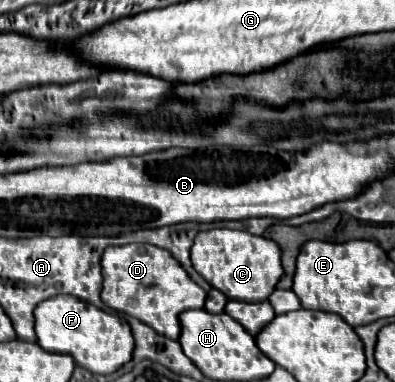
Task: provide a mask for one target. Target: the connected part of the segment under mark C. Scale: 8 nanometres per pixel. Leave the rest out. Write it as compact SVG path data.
M213 228L199 232L191 248L193 268L217 290L221 290L229 300L261 302L275 290L279 278L283 276L281 248L273 240L263 236L253 236L245 230Z

